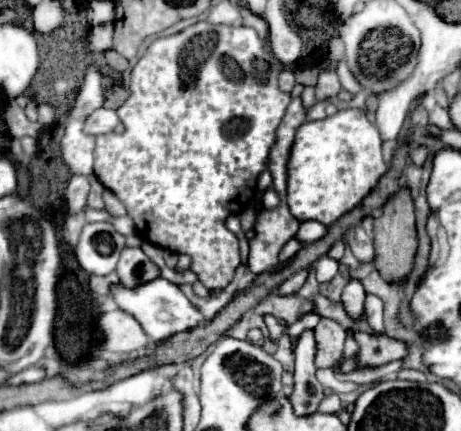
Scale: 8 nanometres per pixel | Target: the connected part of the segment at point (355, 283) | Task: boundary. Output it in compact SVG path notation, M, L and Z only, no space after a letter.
M350 280L346 286L344 286L344 292L342 292L342 302L346 306L346 312L352 316L352 318L360 318L364 314L364 286L360 280Z

